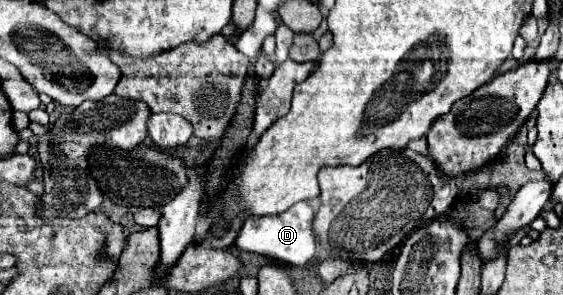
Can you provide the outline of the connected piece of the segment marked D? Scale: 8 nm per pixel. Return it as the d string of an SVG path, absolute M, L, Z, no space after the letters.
M309 200L293 204L287 212L275 214L275 216L249 216L247 214L237 238L237 248L255 252L255 254L261 254L285 264L303 266L315 256L317 240L315 240L315 234L311 232L311 220L313 220L313 208Z

